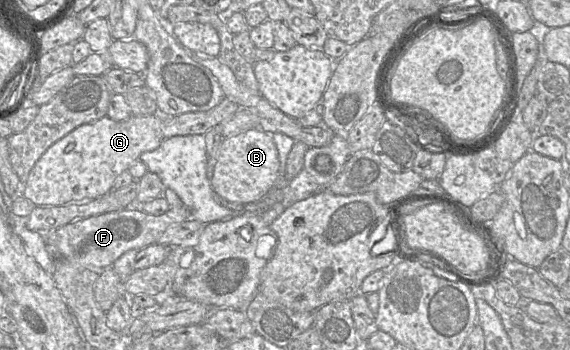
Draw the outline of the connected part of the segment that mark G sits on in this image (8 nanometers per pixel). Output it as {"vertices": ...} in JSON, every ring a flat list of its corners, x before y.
{"vertices":[[106,115,95,122,82,124,40,157,26,182,21,184,20,195,36,206,61,206,99,198,113,190,117,177,141,154,157,149,163,140,162,120,156,115,132,115,124,121,114,121]]}

